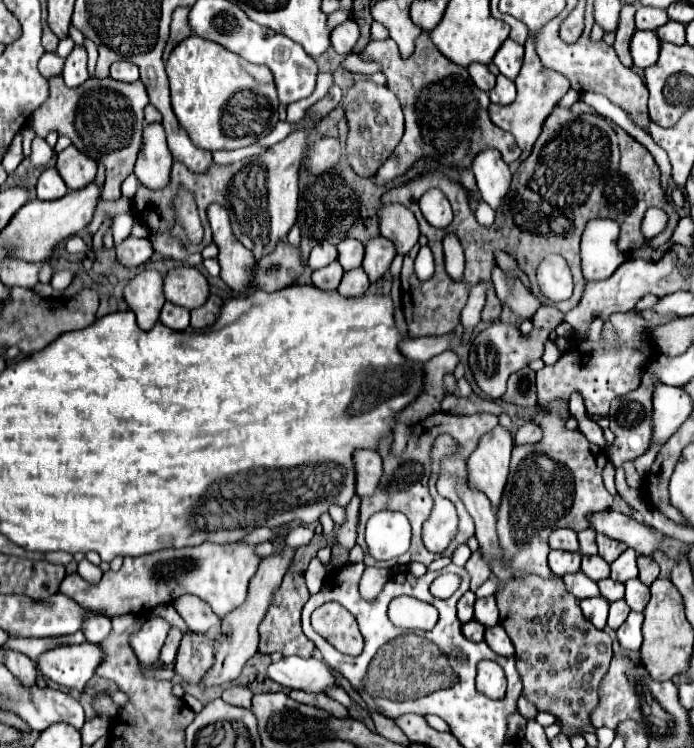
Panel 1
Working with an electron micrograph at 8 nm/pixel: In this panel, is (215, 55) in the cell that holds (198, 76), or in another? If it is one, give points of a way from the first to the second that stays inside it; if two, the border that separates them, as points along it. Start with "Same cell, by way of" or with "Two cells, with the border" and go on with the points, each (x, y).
Same cell, by way of (206, 62)

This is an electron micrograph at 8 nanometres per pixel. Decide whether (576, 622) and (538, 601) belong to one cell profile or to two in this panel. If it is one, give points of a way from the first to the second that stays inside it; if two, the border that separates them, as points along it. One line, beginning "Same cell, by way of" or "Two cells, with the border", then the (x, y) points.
Same cell, by way of (563, 603)

